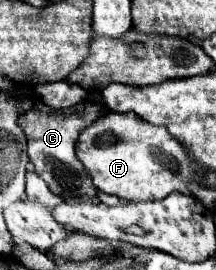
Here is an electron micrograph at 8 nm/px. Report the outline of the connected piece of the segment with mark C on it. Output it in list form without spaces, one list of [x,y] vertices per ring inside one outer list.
[[[34,94],[22,98],[20,102],[22,102],[20,126],[24,128],[24,134],[28,138],[28,156],[34,162],[34,172],[48,184],[48,188],[54,194],[66,200],[94,198],[98,190],[94,188],[90,174],[86,172],[86,168],[76,156],[76,144],[78,144],[78,136],[82,134],[82,130],[100,118],[102,106],[96,102],[80,102],[72,108],[54,110],[54,108],[48,108],[44,102],[40,102],[40,98]]]

